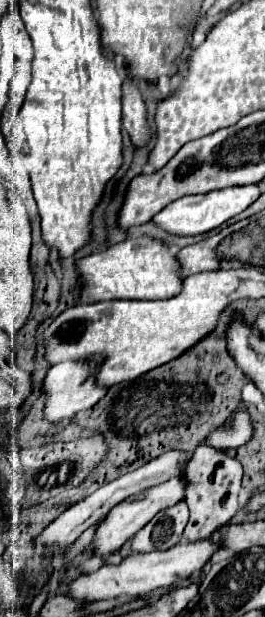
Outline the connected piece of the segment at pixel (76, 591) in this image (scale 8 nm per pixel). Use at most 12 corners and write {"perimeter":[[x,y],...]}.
{"perimeter":[[219,543],[105,563],[69,585],[69,597],[143,597],[197,575]]}

